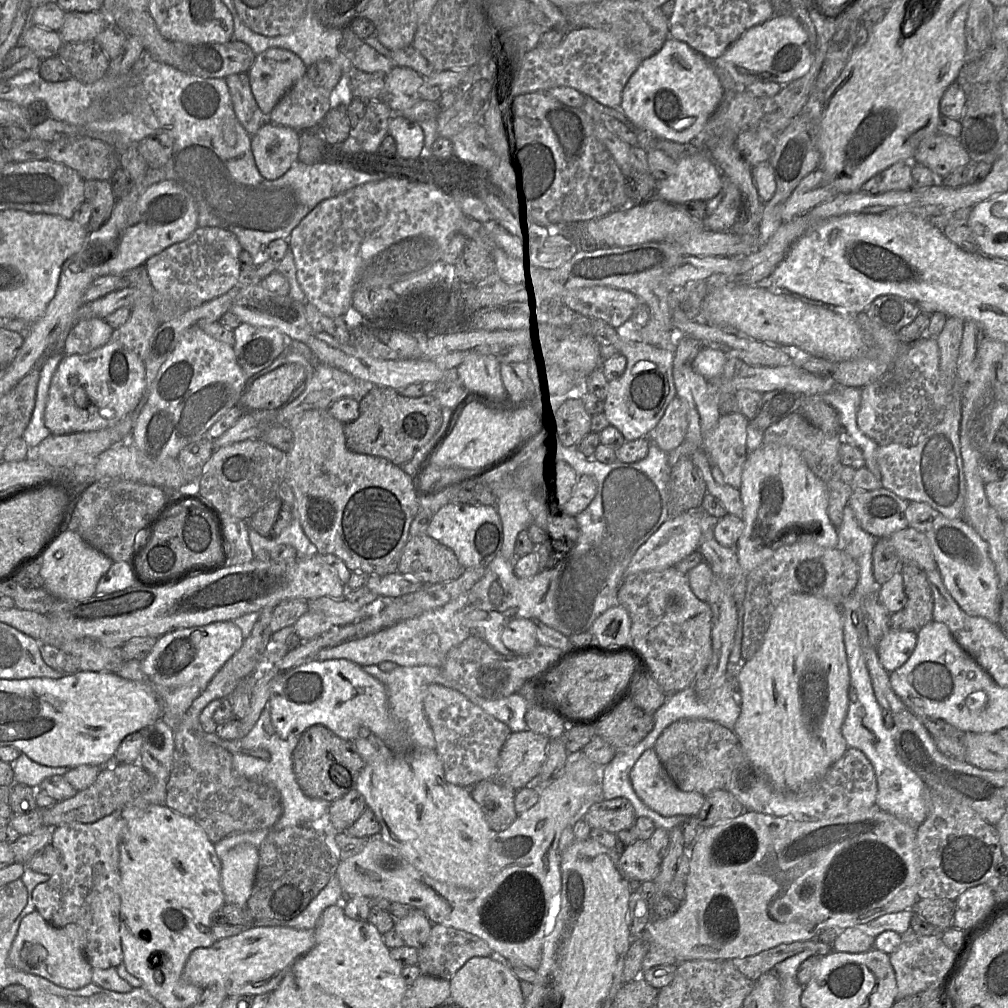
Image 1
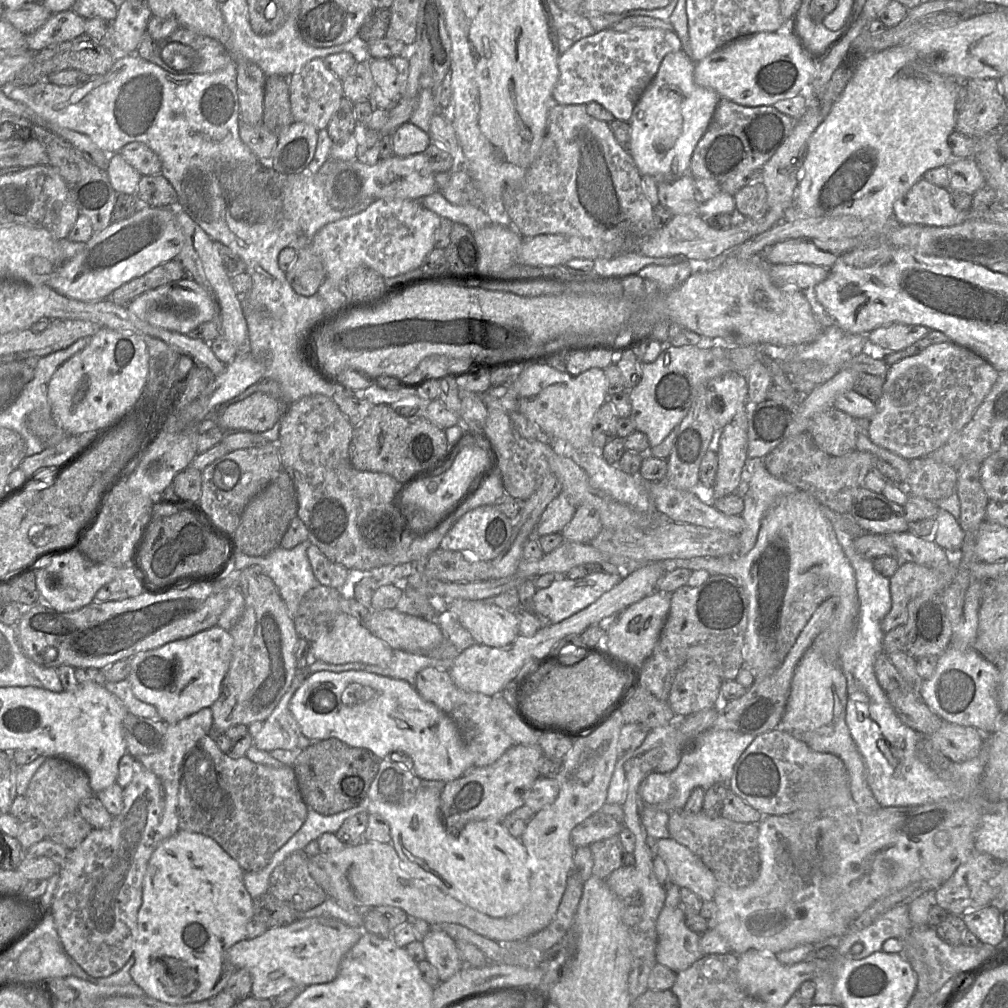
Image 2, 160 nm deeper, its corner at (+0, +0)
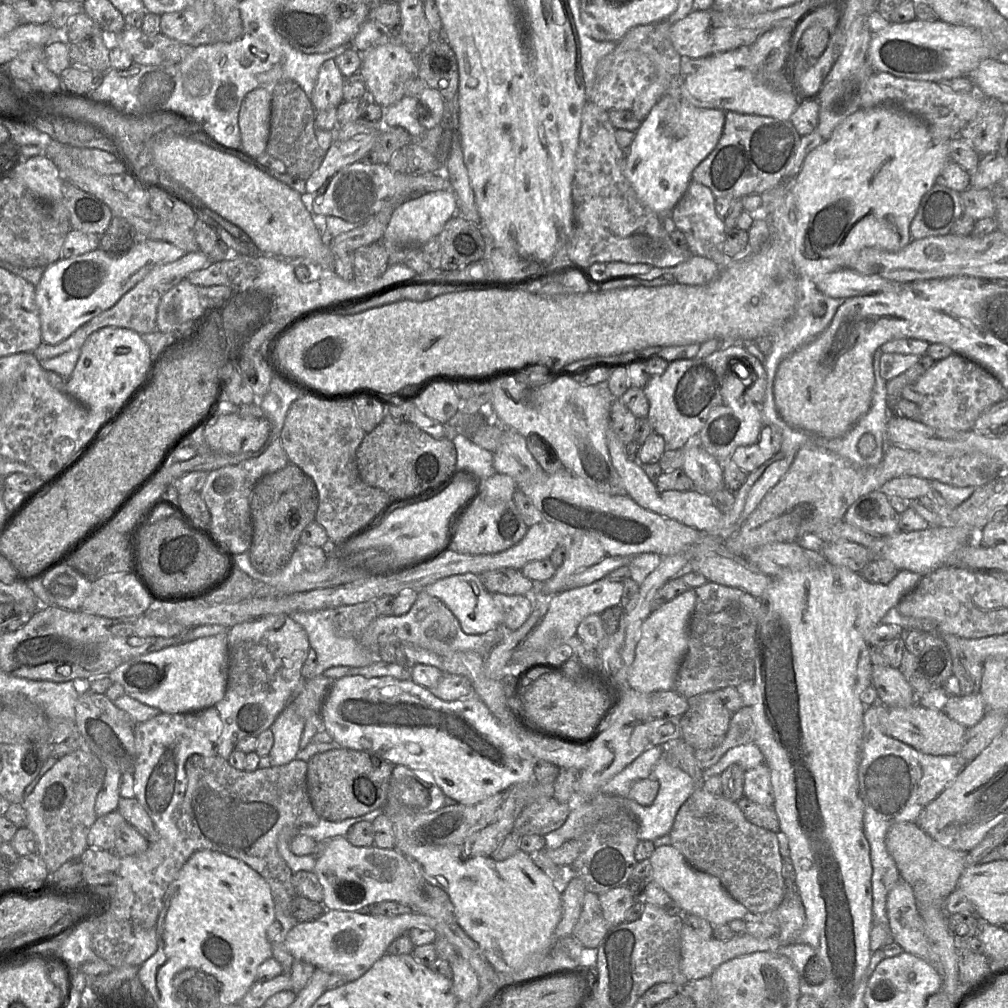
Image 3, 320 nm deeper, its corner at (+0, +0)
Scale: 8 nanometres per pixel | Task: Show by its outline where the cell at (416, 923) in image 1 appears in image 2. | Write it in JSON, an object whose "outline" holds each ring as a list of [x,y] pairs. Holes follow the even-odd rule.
{"outline":[[[430,930],[421,940],[426,960],[432,964],[439,975],[440,982],[450,979],[464,967],[456,942],[440,930]]]}

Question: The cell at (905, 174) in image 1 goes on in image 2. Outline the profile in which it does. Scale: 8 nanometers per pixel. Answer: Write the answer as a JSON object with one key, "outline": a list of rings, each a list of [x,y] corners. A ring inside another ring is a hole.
{"outline":[[[924,179],[917,181],[893,205],[894,216],[901,225],[950,227],[972,218],[972,211],[958,211],[951,200],[948,188],[936,186]]]}

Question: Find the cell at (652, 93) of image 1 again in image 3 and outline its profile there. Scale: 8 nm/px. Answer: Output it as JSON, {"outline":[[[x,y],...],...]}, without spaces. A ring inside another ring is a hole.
{"outline":[[[663,96],[635,131],[624,161],[624,174],[643,204],[660,217],[669,215],[692,181],[693,170],[717,145],[724,123],[723,110],[696,107],[681,96]]]}

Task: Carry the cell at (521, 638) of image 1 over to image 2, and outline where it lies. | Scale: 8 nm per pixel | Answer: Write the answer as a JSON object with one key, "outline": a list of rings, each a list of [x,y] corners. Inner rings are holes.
{"outline":[[[450,600],[448,607],[461,625],[472,635],[475,643],[501,647],[519,635],[518,619],[514,612],[481,600]]]}

